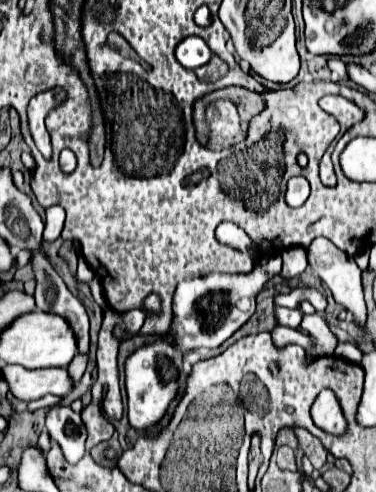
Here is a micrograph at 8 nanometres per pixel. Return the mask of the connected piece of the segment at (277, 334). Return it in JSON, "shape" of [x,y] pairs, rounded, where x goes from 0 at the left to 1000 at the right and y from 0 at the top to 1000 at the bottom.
{"shape":[[[739,661],[723,669],[723,689],[729,689],[734,705],[761,705],[766,697],[787,697],[814,709],[830,697],[830,689],[819,681],[809,681],[803,673],[787,673],[787,669],[771,669],[755,661]]]}

